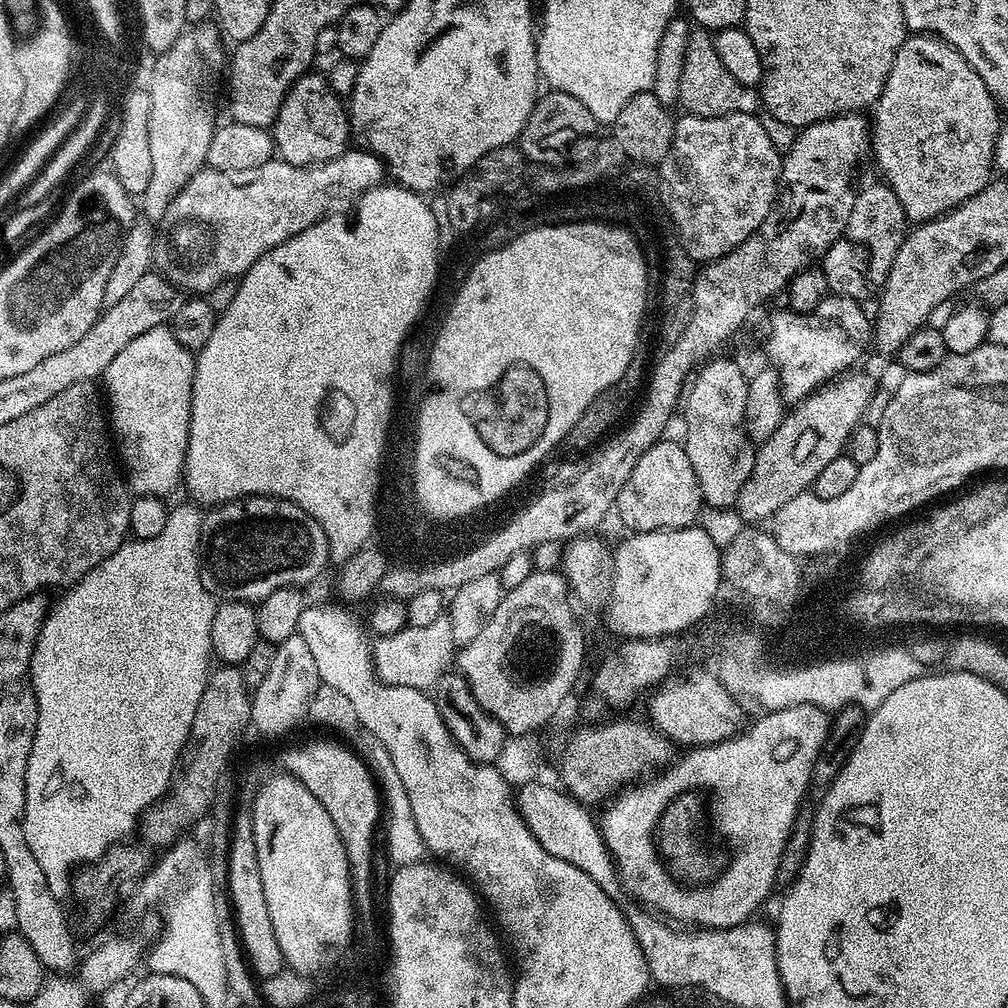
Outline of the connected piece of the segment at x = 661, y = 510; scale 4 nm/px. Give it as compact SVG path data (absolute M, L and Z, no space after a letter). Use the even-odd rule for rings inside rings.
M660 439L638 458L638 466L630 470L630 478L626 478L626 486L618 494L614 512L620 515L629 533L667 532L670 528L691 528L697 523L696 515L702 509L697 475L683 443L668 439Z

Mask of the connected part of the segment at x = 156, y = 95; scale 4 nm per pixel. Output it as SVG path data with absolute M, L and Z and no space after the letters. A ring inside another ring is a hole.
M200 22L189 27L173 44L155 57L152 81L146 84L150 94L150 186L142 197L142 212L158 222L166 214L166 206L207 165L210 138L214 131L212 112L200 97L200 87L212 76L212 70L225 63L226 48L222 32L215 23ZM221 40L221 41L220 41ZM224 43L224 44L223 44Z

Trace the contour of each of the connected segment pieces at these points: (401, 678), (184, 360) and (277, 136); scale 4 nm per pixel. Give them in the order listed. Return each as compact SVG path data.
M447 615L434 618L430 626L406 627L398 634L375 637L372 655L376 662L376 675L384 683L394 686L410 686L421 690L435 689L441 676L449 671L448 663L450 665L453 663L457 644L458 641L452 633L452 622Z
M168 326L138 334L138 338L126 345L104 371L102 384L108 387L106 412L110 417L110 432L118 449L118 460L122 465L125 483L137 497L166 498L176 486L178 488L181 485L190 438L192 383L195 373L196 356L188 352L186 346L178 342L178 338L174 338L171 327Z
M302 75L293 82L290 91L284 95L278 118L270 129L275 155L294 166L330 162L330 158L338 158L350 147L350 125L345 101L336 97L326 77L312 75Z

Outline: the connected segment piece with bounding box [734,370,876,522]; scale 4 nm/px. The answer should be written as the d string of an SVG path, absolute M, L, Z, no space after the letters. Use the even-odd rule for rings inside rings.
M849 370L843 372L835 380L817 388L806 399L791 409L790 414L785 415L781 425L774 434L770 435L756 450L753 470L746 478L745 485L736 498L735 511L740 511L739 519L744 522L758 522L754 520L771 521L772 515L798 494L807 491L818 478L822 469L829 465L834 458L838 458L848 447L848 440L852 437L852 431L865 419L864 411L876 392L876 380L868 372L861 370Z

